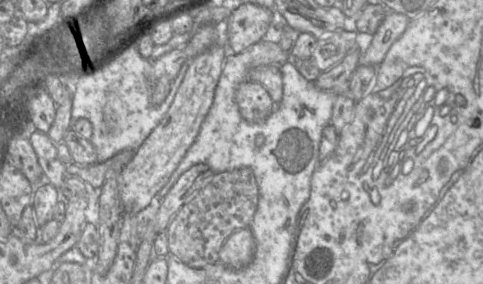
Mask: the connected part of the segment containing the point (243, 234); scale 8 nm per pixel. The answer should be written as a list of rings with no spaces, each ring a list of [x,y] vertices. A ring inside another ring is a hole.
[[[246,227],[232,233],[219,252],[221,264],[230,268],[242,268],[253,260],[255,239],[252,228]]]

